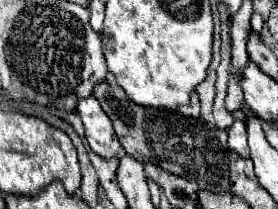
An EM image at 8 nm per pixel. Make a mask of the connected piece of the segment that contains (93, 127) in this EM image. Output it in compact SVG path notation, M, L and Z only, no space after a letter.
M94 96L82 98L82 102L78 102L78 114L84 122L88 146L104 158L118 156L120 142L114 134L110 118L104 114L104 110L100 108L100 104L96 102Z

